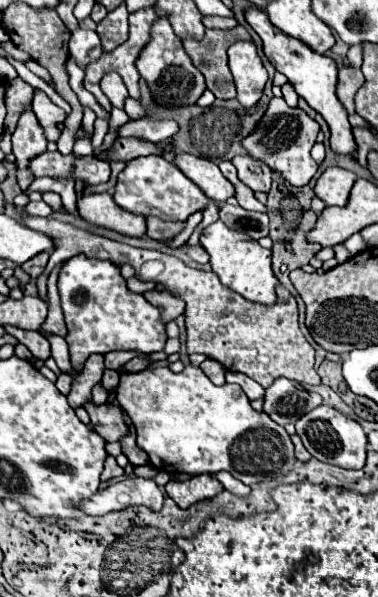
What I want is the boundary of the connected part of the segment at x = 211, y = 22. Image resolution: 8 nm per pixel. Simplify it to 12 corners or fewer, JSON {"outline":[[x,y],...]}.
{"outline":[[203,17],[209,29],[233,29],[233,17]]}

